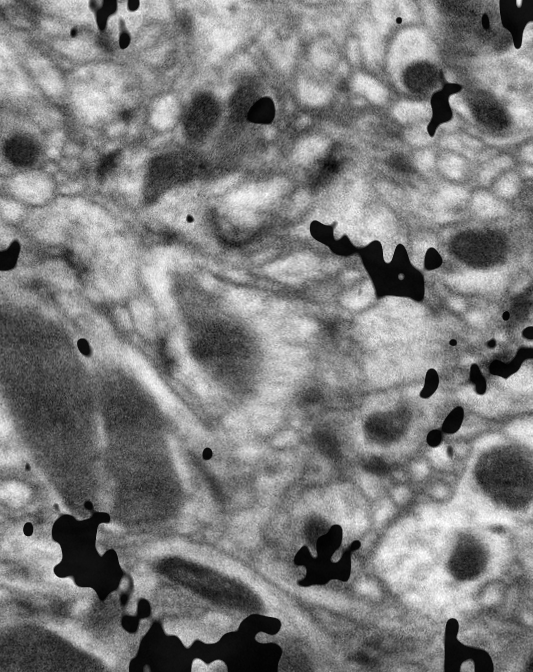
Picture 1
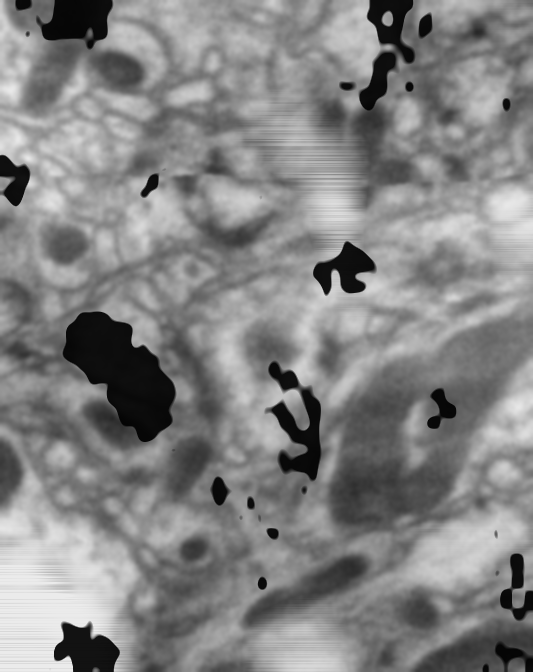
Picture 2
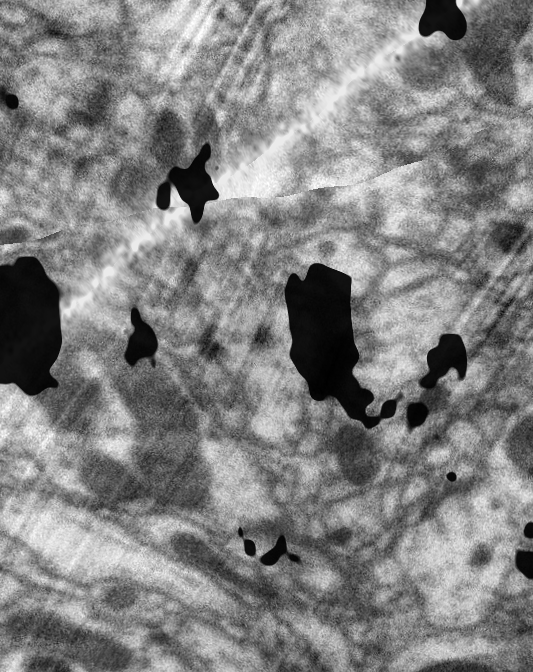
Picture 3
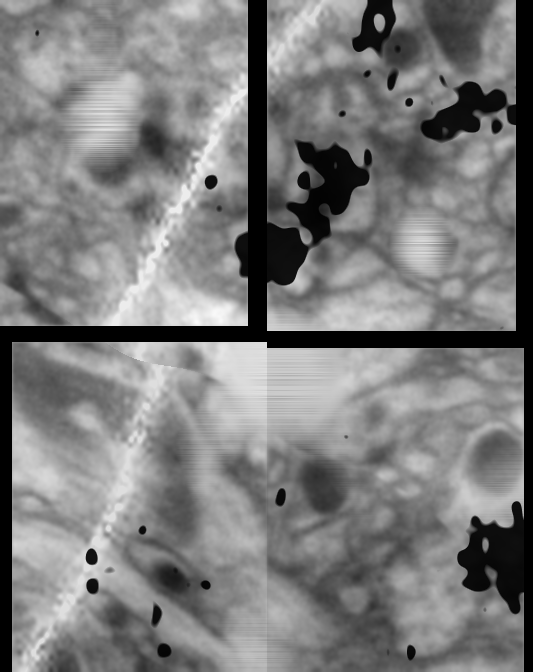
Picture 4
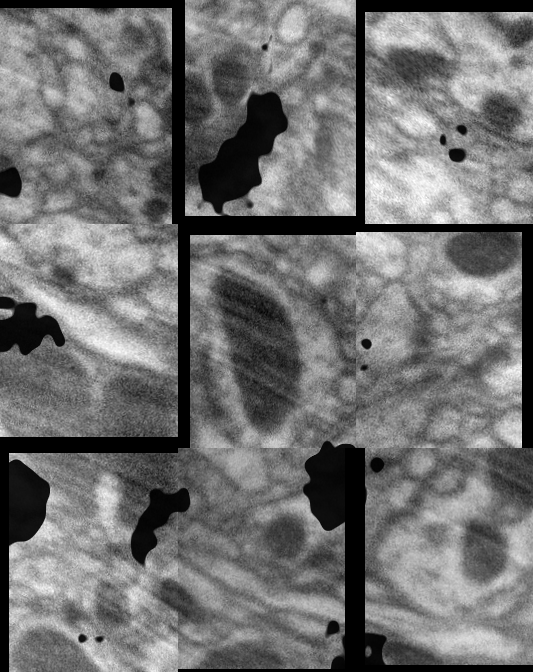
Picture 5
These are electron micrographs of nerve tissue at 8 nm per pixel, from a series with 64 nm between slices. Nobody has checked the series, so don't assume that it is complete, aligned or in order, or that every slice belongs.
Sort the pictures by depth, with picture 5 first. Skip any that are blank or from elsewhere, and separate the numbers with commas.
5, 1, 2, 3, 4

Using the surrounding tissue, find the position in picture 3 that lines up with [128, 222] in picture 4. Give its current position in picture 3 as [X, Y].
[188, 224]

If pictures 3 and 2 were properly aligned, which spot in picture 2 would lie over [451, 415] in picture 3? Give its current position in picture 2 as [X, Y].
[77, 433]

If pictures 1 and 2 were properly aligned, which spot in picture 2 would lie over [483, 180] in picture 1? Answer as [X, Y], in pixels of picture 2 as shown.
[75, 168]

